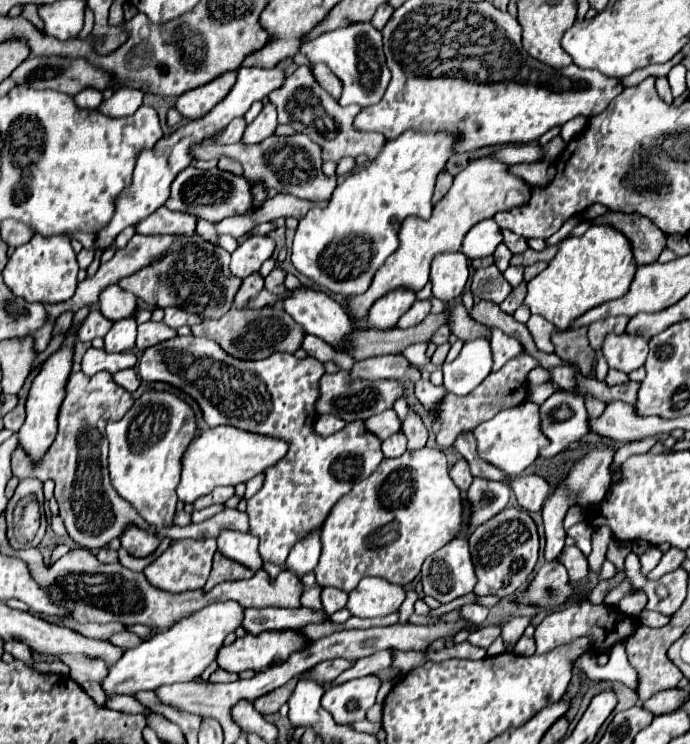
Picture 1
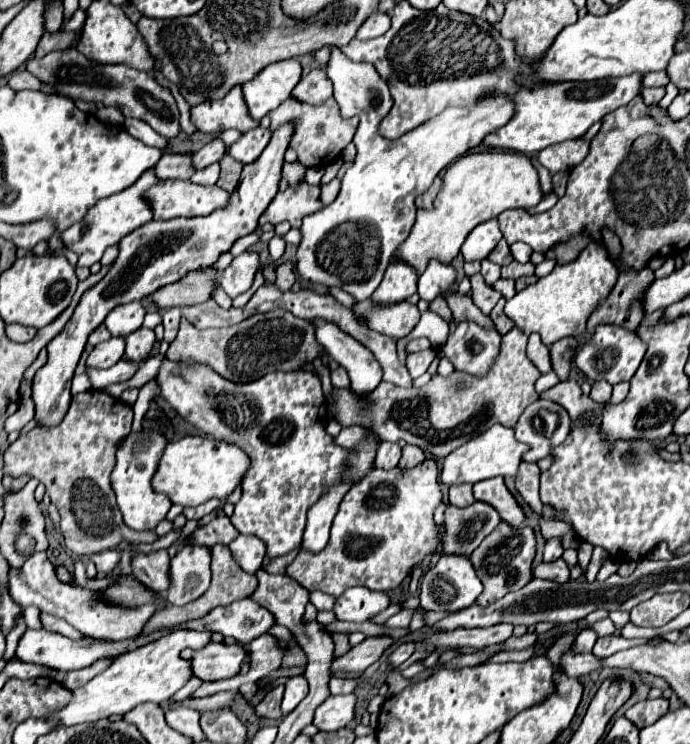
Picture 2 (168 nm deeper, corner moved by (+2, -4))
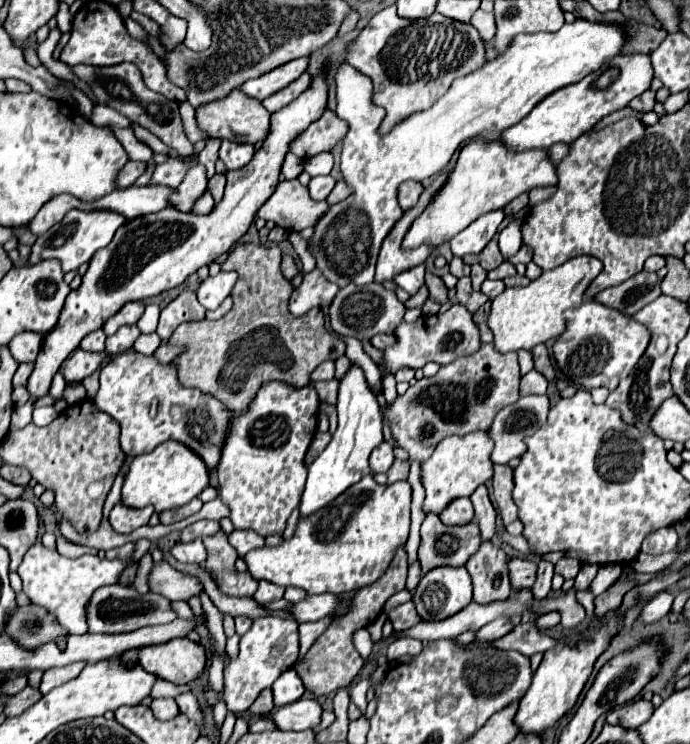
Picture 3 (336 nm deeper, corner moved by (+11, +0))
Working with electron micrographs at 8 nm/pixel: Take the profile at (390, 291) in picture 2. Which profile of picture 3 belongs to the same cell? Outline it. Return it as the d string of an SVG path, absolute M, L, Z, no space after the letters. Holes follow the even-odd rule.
M448 172L438 176L434 180L434 184L424 190L424 198L420 198L420 206L416 206L416 210L404 212L404 218L400 218L400 226L396 226L396 230L392 230L392 234L388 234L388 238L384 240L384 246L380 250L380 258L378 258L378 264L376 264L376 282L378 284L394 280L396 274L400 274L404 270L410 270L412 266L422 264L430 256L432 250L428 250L428 246L420 246L416 250L402 250L400 242L402 242L408 226L416 218L416 214L420 214L424 204L428 204L428 198L432 198L432 190L438 190L444 184L446 176L448 176Z

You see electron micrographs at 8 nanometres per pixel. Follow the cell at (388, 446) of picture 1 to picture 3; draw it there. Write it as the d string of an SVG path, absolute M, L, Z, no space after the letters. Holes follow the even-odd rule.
M382 442L380 446L376 446L370 454L370 468L372 472L386 472L394 462L394 454L392 454L392 446L388 442Z

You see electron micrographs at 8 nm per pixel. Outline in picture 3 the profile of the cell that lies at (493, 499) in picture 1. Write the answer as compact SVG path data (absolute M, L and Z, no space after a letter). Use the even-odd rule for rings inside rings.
M428 514L422 522L420 536L418 560L422 572L436 566L464 566L480 546L480 528L476 520L462 526L446 526L436 514Z

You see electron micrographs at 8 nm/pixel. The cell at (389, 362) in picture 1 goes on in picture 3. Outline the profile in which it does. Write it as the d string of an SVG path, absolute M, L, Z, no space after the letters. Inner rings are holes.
M326 360L326 362L322 362L314 372L312 372L312 376L310 376L312 380L332 380L334 378L334 362L330 360Z

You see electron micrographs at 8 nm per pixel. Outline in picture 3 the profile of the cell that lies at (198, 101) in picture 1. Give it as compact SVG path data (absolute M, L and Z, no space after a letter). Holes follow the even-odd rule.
M236 88L228 96L196 108L196 124L200 130L204 130L208 136L214 136L214 138L228 138L234 142L240 140L240 142L256 144L256 142L264 140L268 134L270 112L260 102L248 98L242 90Z

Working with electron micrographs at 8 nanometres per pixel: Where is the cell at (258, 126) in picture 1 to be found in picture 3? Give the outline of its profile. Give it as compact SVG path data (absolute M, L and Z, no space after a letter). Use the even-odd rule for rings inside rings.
M224 140L220 148L220 160L226 164L226 170L238 170L246 166L254 156L254 144Z

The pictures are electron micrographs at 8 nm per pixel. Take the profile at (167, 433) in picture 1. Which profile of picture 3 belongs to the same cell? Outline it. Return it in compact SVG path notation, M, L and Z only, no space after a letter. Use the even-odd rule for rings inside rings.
M122 500L118 504L114 504L112 512L110 512L110 524L116 532L120 534L128 534L144 524L148 524L150 516L154 514L154 506L146 506L146 508L130 508L126 504L122 504Z

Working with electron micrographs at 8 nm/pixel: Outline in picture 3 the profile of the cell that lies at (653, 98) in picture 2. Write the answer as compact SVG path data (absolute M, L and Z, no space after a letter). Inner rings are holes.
M646 90L646 92L642 92L638 98L634 98L632 102L630 102L630 106L634 108L634 110L652 110L654 108L654 98L656 98L656 92L654 90Z

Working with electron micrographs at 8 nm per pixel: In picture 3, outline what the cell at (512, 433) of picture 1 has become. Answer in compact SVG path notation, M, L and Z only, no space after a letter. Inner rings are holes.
M476 430L466 436L448 436L444 438L434 454L422 462L422 484L426 488L426 500L424 510L440 514L444 506L452 498L470 496L480 484L484 484L494 474L494 464L490 460L490 454L494 450L494 440L490 438L488 430Z

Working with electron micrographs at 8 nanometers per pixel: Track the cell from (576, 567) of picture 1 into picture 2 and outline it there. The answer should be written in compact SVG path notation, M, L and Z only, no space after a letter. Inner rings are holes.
M559 558L555 562L541 562L539 566L533 568L533 578L545 578L545 580L563 584L569 580L569 568L563 558Z

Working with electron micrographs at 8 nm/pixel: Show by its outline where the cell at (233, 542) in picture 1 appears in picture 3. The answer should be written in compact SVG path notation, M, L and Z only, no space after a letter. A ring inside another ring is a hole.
M234 530L228 536L228 542L238 552L240 558L244 558L250 550L264 546L264 538L260 538L260 534L256 534L254 530Z

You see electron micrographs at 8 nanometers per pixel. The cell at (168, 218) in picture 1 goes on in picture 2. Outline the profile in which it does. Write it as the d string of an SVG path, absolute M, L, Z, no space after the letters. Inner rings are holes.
M293 124L281 126L271 134L271 142L263 150L261 158L253 164L243 166L241 180L237 188L231 192L229 206L215 210L209 216L197 218L171 218L171 220L151 220L145 226L127 234L117 246L119 256L111 264L109 272L101 278L101 282L83 292L73 316L65 324L65 328L47 344L49 360L33 378L33 402L35 402L35 418L39 426L57 426L71 402L71 378L81 358L81 352L87 344L89 334L103 324L107 314L127 302L139 302L149 294L157 292L161 286L179 282L185 274L193 270L205 270L215 266L217 258L231 250L235 240L255 232L259 216L269 206L271 198L279 190L281 166L285 150L289 148L289 138L293 136Z

